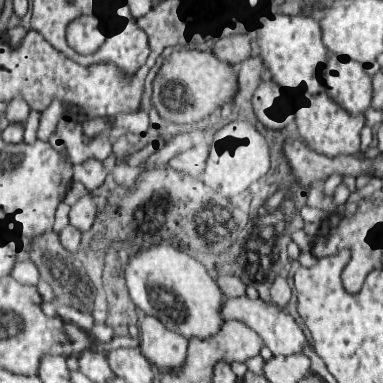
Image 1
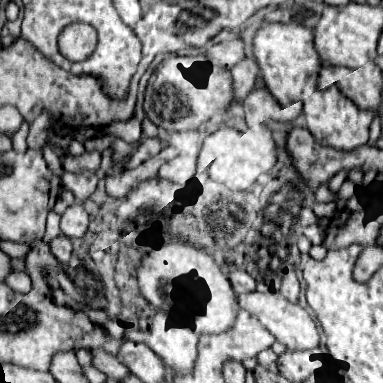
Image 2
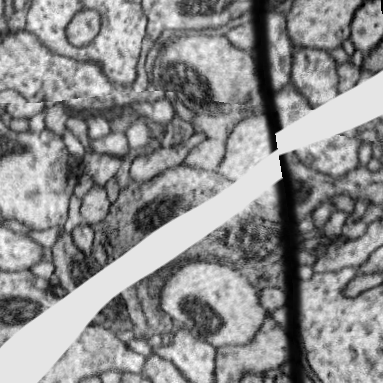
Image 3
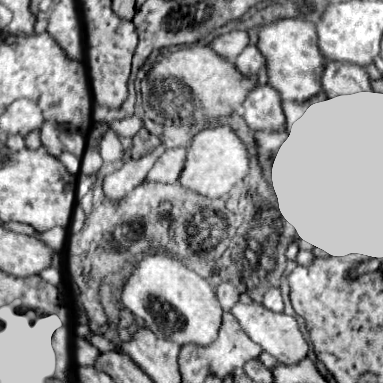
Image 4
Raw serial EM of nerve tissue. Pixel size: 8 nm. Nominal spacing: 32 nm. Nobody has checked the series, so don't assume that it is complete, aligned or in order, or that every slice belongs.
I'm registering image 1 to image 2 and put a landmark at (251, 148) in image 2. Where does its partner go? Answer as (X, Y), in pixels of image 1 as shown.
(242, 155)

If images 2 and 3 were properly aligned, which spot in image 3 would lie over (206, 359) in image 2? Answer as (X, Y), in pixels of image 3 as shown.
(223, 370)

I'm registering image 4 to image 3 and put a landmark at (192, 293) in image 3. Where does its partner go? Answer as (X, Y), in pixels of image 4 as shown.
(150, 286)

